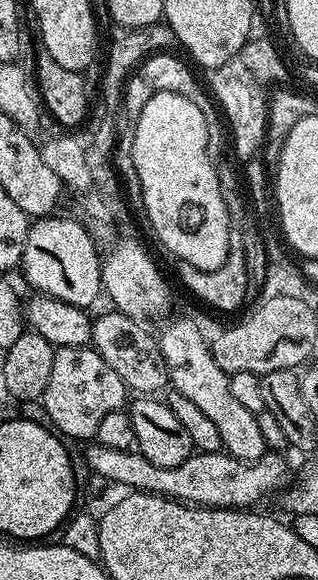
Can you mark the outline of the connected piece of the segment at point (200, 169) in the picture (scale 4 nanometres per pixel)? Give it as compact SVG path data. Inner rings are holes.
M154 93L138 117L132 146L134 169L142 189L142 210L148 214L148 223L156 239L173 255L173 260L194 265L194 269L212 271L216 263L224 260L224 247L228 247L228 219L224 219L224 203L220 203L220 191L216 191L216 179L208 171L208 159L204 159L204 119L192 103L184 103L183 97Z

